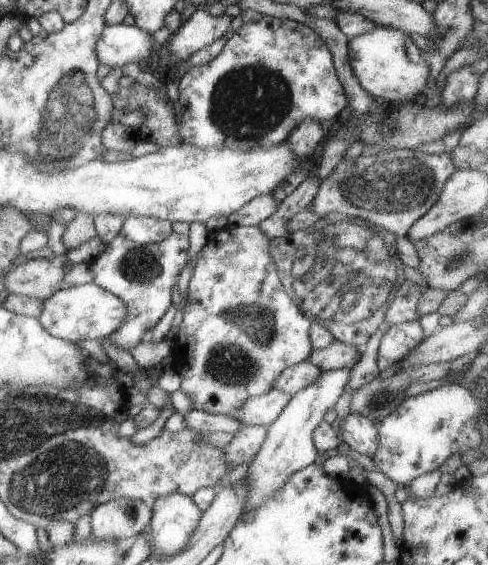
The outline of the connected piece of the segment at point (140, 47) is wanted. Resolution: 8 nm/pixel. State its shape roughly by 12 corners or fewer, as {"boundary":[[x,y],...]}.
{"boundary":[[106,25],[95,42],[101,65],[150,60],[153,34]]}

